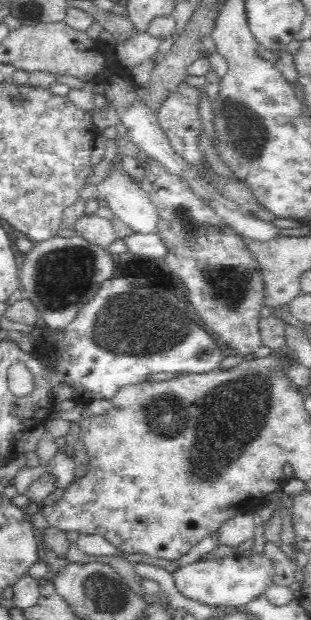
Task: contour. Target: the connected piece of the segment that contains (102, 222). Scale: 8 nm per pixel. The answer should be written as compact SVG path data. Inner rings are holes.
M89 213L81 215L73 227L77 235L81 235L87 241L103 247L108 247L117 240L118 237L114 229L115 225L105 217Z

